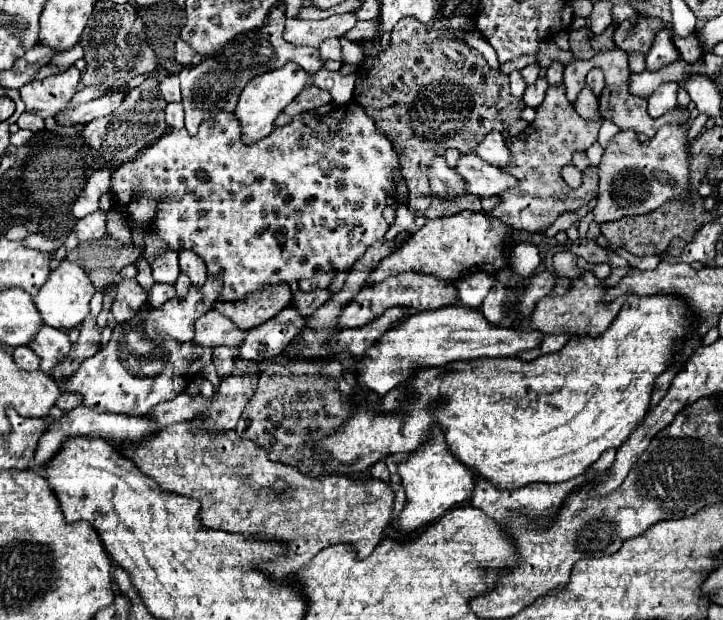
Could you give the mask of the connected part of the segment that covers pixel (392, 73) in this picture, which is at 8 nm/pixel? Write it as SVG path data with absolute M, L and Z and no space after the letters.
M403 18L391 32L391 46L385 48L379 58L367 58L363 66L357 70L355 96L357 102L367 108L381 134L391 138L395 150L399 150L401 160L401 176L409 188L409 210L413 214L423 216L431 202L431 188L427 182L427 164L433 156L445 154L447 148L457 148L461 154L471 154L475 146L483 140L485 134L493 130L507 130L507 126L519 120L525 104L511 96L509 76L495 72L489 68L483 54L475 48L467 46L447 28L427 30L421 22L413 18Z

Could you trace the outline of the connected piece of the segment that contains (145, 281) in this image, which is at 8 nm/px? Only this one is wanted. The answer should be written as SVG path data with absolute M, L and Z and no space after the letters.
M139 258L139 260L135 262L135 266L137 266L137 282L139 282L145 290L149 290L151 284L155 282L153 276L151 276L151 266L149 266L149 262L147 262L145 258Z

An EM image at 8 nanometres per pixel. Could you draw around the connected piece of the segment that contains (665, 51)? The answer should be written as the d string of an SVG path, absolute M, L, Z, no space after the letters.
M667 28L655 36L655 42L653 42L649 54L645 56L645 66L649 72L655 72L655 70L661 70L661 68L677 62L677 58L679 58L679 52L673 46L671 30Z

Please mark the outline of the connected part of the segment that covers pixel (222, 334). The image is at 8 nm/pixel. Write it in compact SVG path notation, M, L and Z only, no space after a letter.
M211 310L195 324L195 338L193 342L199 346L241 346L243 344L243 330L235 326L227 316Z

